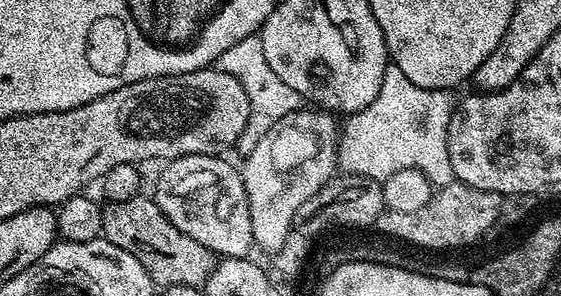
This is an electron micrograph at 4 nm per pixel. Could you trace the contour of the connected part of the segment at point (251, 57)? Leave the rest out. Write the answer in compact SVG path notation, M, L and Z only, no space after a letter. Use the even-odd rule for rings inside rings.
M254 35L247 39L239 39L239 43L235 43L235 47L227 47L227 51L223 51L223 55L219 55L215 67L219 71L239 79L239 83L243 83L243 91L247 91L249 118L247 127L243 131L243 135L239 135L235 146L236 152L239 151L238 154L244 155L255 151L255 143L259 143L259 139L263 139L263 135L267 135L267 131L271 131L271 127L275 127L275 123L279 123L285 117L290 117L291 114L302 108L301 96L295 91L291 91L291 87L287 87L287 83L283 83L283 79L279 79L279 75L275 75L275 71L271 71L267 58L263 56L263 43L260 36Z

